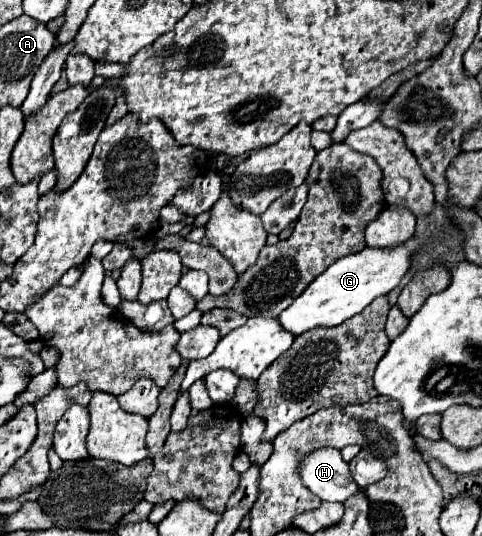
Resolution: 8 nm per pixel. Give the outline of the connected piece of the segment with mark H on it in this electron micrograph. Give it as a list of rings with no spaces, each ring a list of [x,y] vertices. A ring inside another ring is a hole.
[[[320,448],[310,452],[302,462],[300,476],[316,496],[328,502],[344,502],[360,490],[348,464],[336,448]]]

